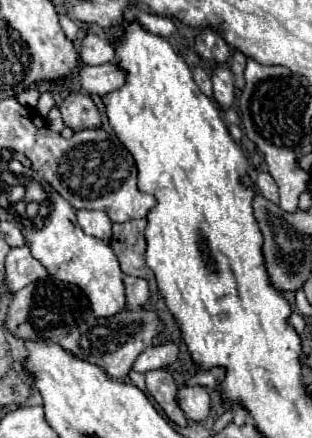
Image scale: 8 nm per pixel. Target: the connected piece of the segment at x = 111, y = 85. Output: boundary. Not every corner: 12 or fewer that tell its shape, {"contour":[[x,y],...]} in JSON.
{"contour":[[116,63],[82,67],[82,89],[106,95],[126,83],[126,71]]}

